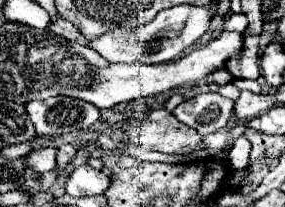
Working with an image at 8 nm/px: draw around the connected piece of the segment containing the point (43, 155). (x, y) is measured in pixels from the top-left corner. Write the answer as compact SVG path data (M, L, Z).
M43 147L43 149L31 151L29 155L25 155L23 163L25 163L25 167L31 167L35 173L47 173L57 167L55 153L57 153L55 147Z

